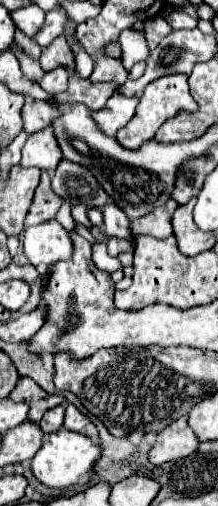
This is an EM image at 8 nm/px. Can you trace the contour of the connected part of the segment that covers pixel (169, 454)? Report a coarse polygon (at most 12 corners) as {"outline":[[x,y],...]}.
{"outline":[[168,426],[148,458],[152,464],[194,454],[200,440],[190,428]]}

